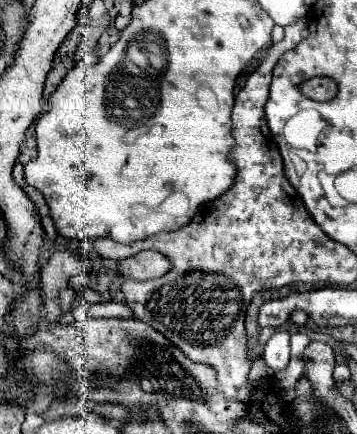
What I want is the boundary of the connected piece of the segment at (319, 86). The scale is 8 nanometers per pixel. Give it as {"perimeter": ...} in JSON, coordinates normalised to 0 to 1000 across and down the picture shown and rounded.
{"perimeter":[[[874,177],[840,196],[840,210],[880,233],[924,233],[941,219],[941,191],[919,177]]]}

